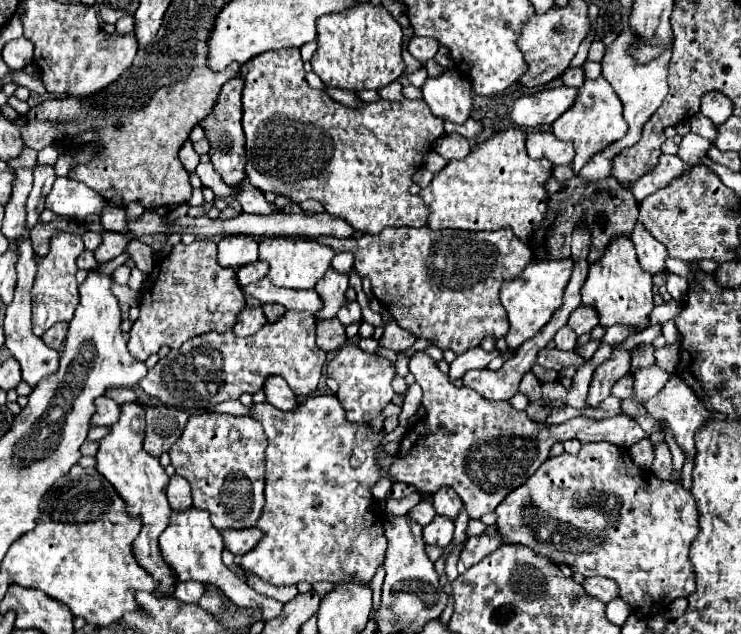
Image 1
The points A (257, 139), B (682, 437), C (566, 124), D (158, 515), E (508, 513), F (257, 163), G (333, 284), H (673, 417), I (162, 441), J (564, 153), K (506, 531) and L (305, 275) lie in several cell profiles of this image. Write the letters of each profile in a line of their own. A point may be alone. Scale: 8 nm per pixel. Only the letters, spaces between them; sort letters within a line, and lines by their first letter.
A F
B H
C
D
E K
G
I
J
L

